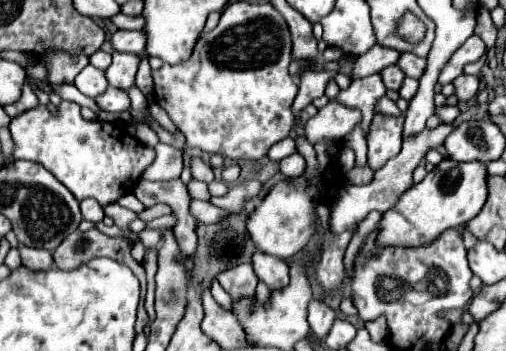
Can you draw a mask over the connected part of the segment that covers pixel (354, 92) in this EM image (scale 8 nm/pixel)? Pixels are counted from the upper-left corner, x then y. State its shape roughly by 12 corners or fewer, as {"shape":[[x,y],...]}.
{"shape":[[380,74],[352,80],[336,100],[362,112],[368,132],[376,102],[386,94]]}

